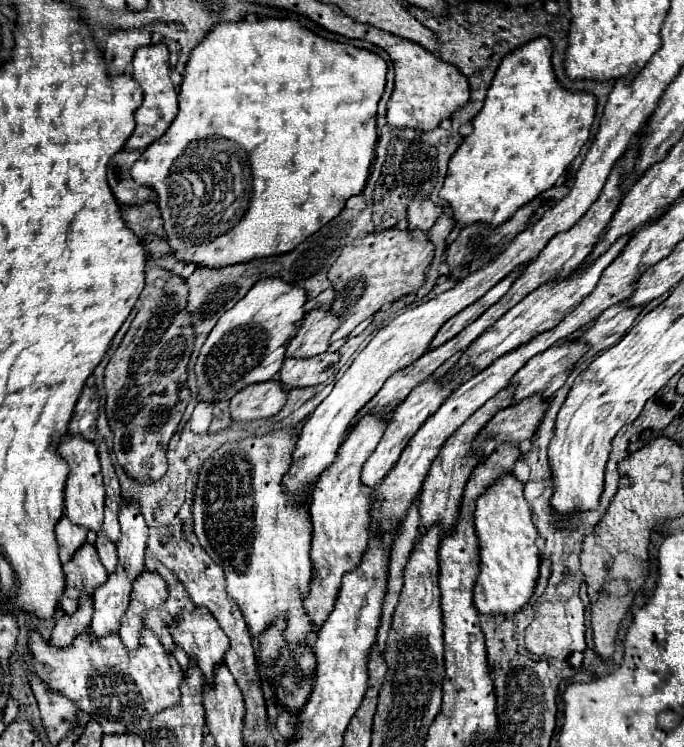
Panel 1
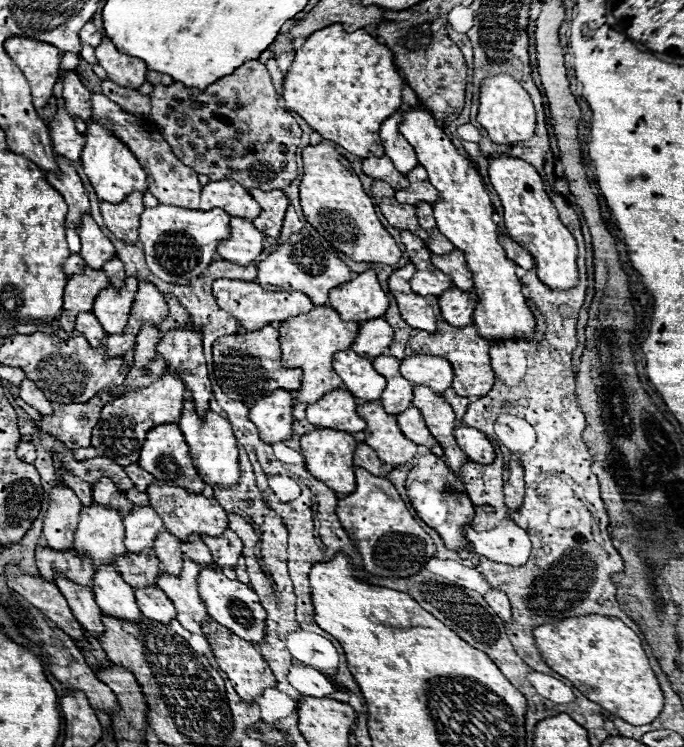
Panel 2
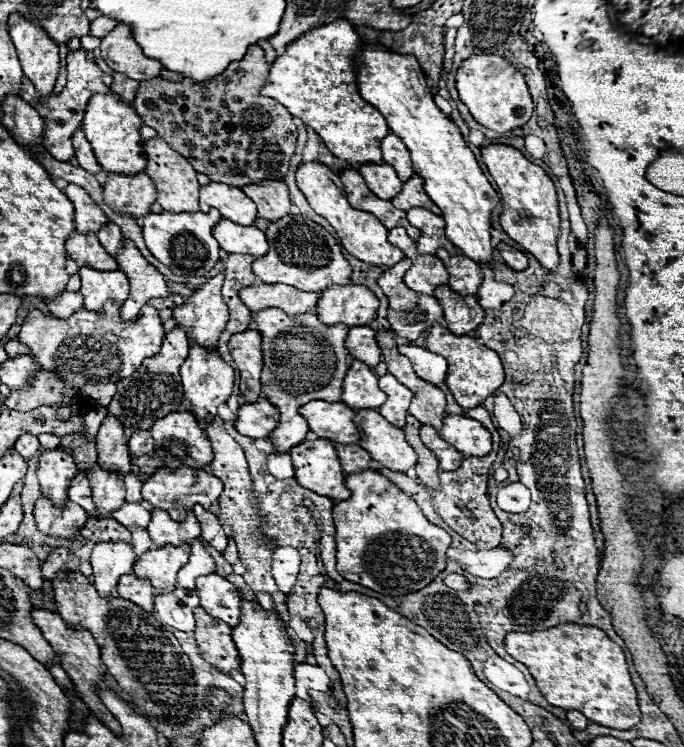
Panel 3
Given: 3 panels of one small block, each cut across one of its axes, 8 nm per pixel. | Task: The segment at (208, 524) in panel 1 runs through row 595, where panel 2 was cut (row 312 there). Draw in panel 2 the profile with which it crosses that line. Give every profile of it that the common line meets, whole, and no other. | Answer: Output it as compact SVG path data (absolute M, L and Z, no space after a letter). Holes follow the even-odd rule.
M220 278L214 282L214 298L216 298L218 306L222 310L230 312L238 320L238 324L242 328L246 328L248 332L260 330L272 322L284 322L290 316L306 314L314 308L312 302L308 302L308 298L304 298L304 294L268 294L268 290L262 290L260 286L256 286L256 282L228 280L228 278Z

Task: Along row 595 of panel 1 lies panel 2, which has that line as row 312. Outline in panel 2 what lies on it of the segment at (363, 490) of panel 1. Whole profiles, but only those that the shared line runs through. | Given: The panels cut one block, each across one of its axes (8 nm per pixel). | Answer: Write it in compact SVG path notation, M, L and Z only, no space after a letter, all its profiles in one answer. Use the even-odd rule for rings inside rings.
M316 306L308 314L300 314L296 318L288 318L288 322L282 322L280 332L280 346L282 346L282 360L284 366L300 366L304 370L302 376L302 388L296 392L298 402L316 402L326 392L332 392L336 388L342 388L340 376L332 368L332 356L338 350L346 350L352 346L356 334L358 334L356 322L344 322L338 312L330 306Z

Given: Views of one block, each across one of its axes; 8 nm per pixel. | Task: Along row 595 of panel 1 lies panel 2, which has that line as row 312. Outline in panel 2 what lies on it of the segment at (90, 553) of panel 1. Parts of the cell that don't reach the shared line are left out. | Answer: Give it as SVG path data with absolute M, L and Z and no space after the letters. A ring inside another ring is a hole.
M86 266L84 274L74 274L68 278L64 294L64 312L60 314L60 326L66 334L74 332L74 320L80 312L92 312L96 296L108 288L108 278L102 270L92 270Z

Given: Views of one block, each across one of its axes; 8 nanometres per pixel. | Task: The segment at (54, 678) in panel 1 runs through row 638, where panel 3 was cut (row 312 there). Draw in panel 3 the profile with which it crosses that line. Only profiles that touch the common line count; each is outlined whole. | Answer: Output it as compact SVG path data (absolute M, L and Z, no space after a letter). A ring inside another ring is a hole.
M106 302L100 314L92 314L82 308L68 318L30 310L18 338L22 344L30 346L34 358L44 370L58 370L64 382L74 388L82 388L88 382L106 384L132 376L144 358L152 358L160 352L164 328L158 310L148 304L140 310L140 316L122 320L120 306L116 306L116 302Z

